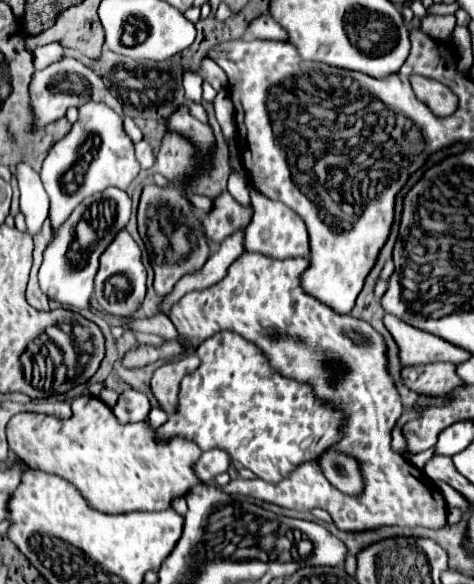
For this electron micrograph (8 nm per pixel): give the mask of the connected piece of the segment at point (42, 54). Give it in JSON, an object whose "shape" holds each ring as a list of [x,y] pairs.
{"shape":[[[48,44],[48,46],[42,46],[34,52],[34,68],[36,70],[42,70],[46,66],[50,66],[52,62],[60,60],[62,58],[62,46],[60,44]]]}

